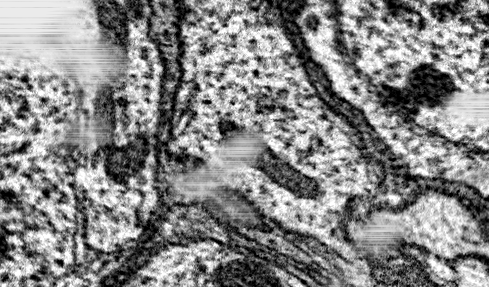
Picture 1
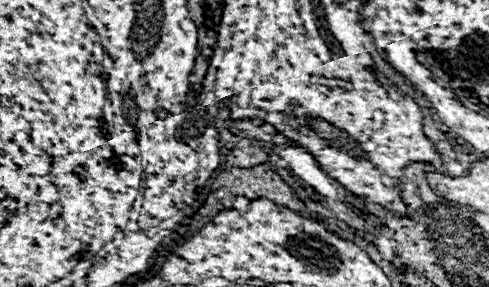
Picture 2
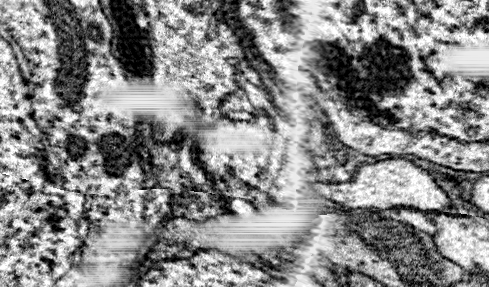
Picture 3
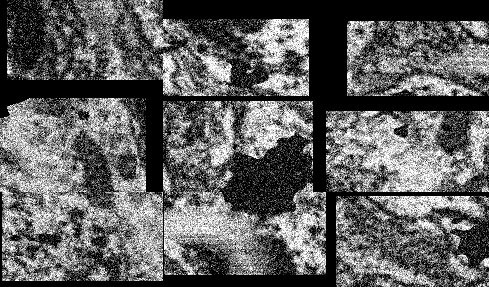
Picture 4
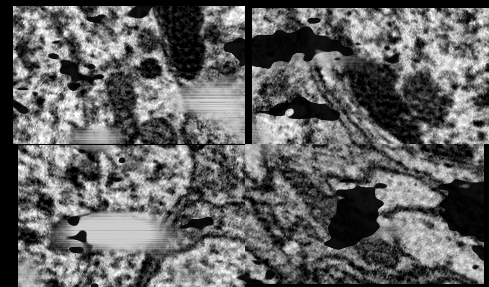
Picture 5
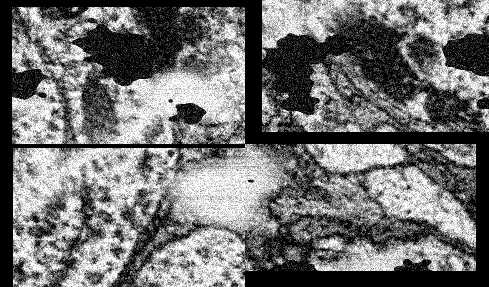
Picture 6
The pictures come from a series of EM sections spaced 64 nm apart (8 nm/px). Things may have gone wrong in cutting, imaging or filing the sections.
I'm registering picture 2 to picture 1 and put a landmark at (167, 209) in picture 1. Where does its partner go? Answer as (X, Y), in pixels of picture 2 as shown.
(224, 170)

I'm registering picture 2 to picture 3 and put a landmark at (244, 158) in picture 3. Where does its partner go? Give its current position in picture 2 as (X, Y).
(343, 121)

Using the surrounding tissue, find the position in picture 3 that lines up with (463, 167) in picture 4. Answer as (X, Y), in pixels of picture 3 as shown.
(90, 121)

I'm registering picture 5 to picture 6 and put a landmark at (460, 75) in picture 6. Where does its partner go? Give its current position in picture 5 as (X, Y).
(464, 122)

